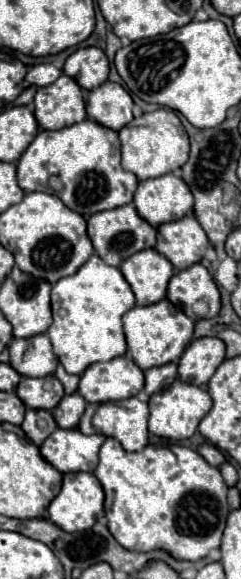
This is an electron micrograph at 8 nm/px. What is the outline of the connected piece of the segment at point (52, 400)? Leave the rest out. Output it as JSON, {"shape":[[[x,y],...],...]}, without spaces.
{"shape":[[[55,375],[41,379],[23,377],[17,387],[17,397],[31,409],[51,411],[63,399],[63,395],[65,395],[63,385]]]}

